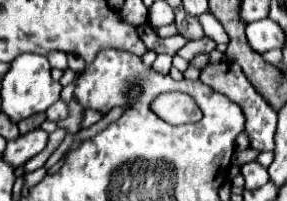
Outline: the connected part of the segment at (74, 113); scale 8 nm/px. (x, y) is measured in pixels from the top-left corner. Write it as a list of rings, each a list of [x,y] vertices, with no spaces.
[[[71,100],[71,104],[69,104],[69,116],[67,116],[65,120],[57,122],[57,126],[63,128],[67,134],[77,134],[77,132],[79,132],[81,114],[83,114],[83,108],[79,108],[77,100]]]

